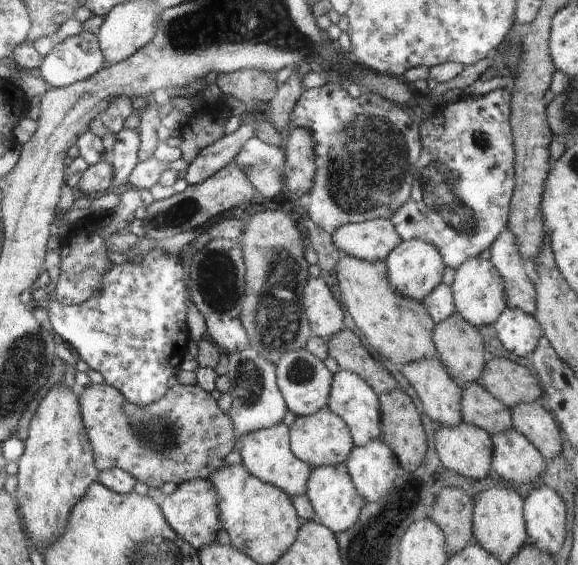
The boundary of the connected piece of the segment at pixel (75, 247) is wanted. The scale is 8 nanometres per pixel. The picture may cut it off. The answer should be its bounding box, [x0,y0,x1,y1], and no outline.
[55,188,154,306]

